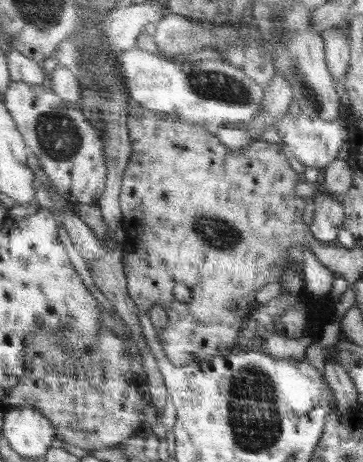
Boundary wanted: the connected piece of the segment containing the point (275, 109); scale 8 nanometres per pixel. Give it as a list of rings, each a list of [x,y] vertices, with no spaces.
[[[276,72],[264,88],[266,88],[264,90],[264,106],[266,106],[268,114],[262,120],[256,120],[254,124],[250,124],[246,128],[244,126],[242,128],[218,128],[214,132],[214,136],[222,144],[226,144],[228,148],[244,148],[248,144],[254,144],[256,142],[254,136],[264,132],[264,128],[268,126],[270,120],[280,118],[288,110],[288,104],[292,102],[292,88],[282,72]]]

